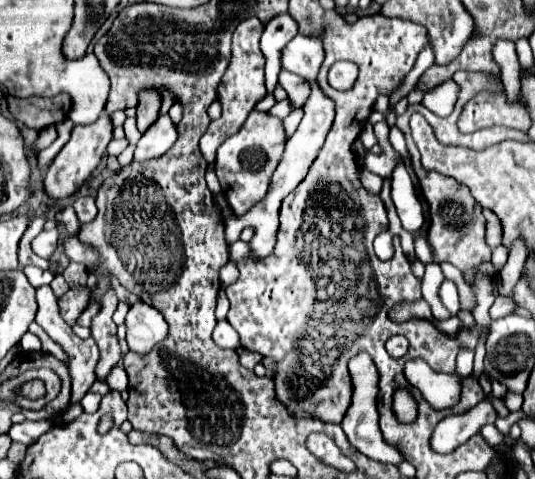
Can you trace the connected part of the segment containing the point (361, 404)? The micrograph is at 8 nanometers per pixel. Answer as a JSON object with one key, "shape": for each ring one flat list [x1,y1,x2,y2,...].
{"shape":[[361,353,361,355,355,355,351,361,348,363,348,369,351,375,351,381,353,385,353,395,351,405,347,410,342,422,341,427,347,439,357,451,361,451,363,455,375,459,375,461,385,461,385,463,401,463,403,457,399,455,399,451,391,445,385,443,385,439,381,437,381,431,379,431,379,413,377,413,377,405,375,405,375,395,377,395,379,374,371,357]]}

